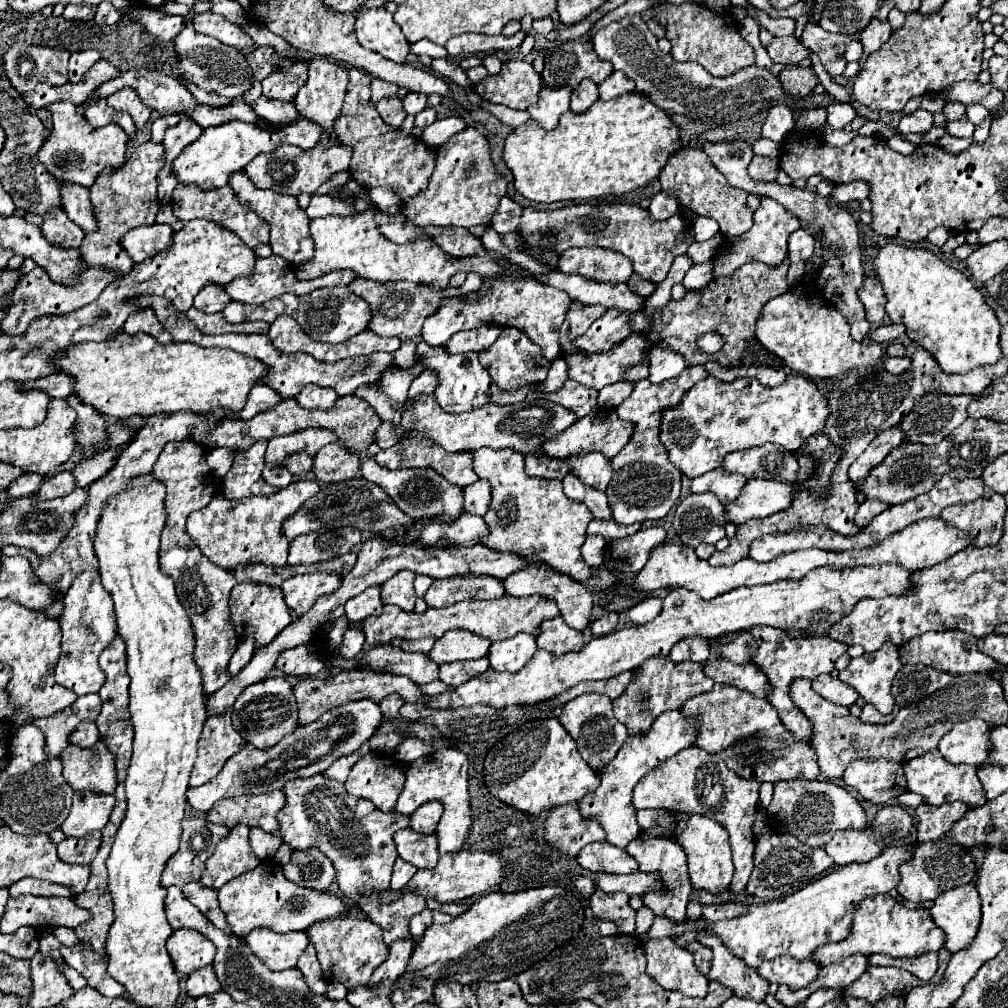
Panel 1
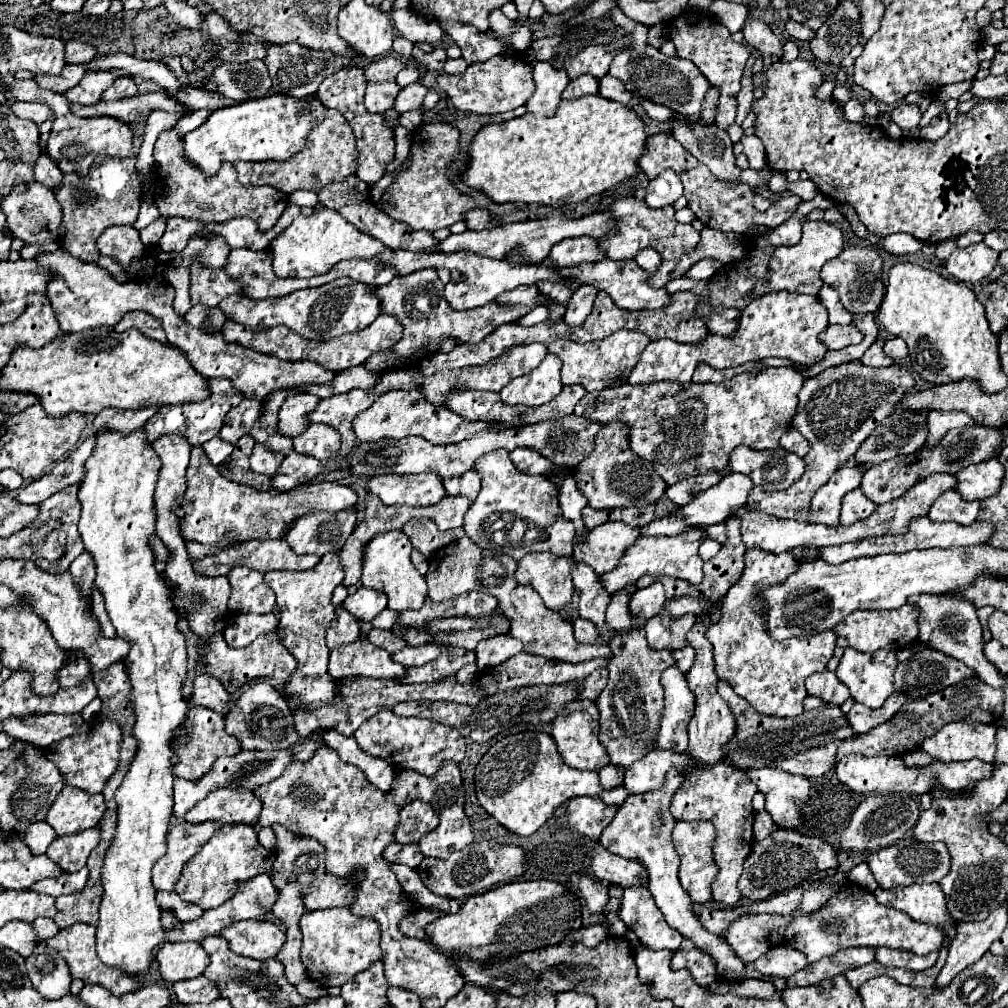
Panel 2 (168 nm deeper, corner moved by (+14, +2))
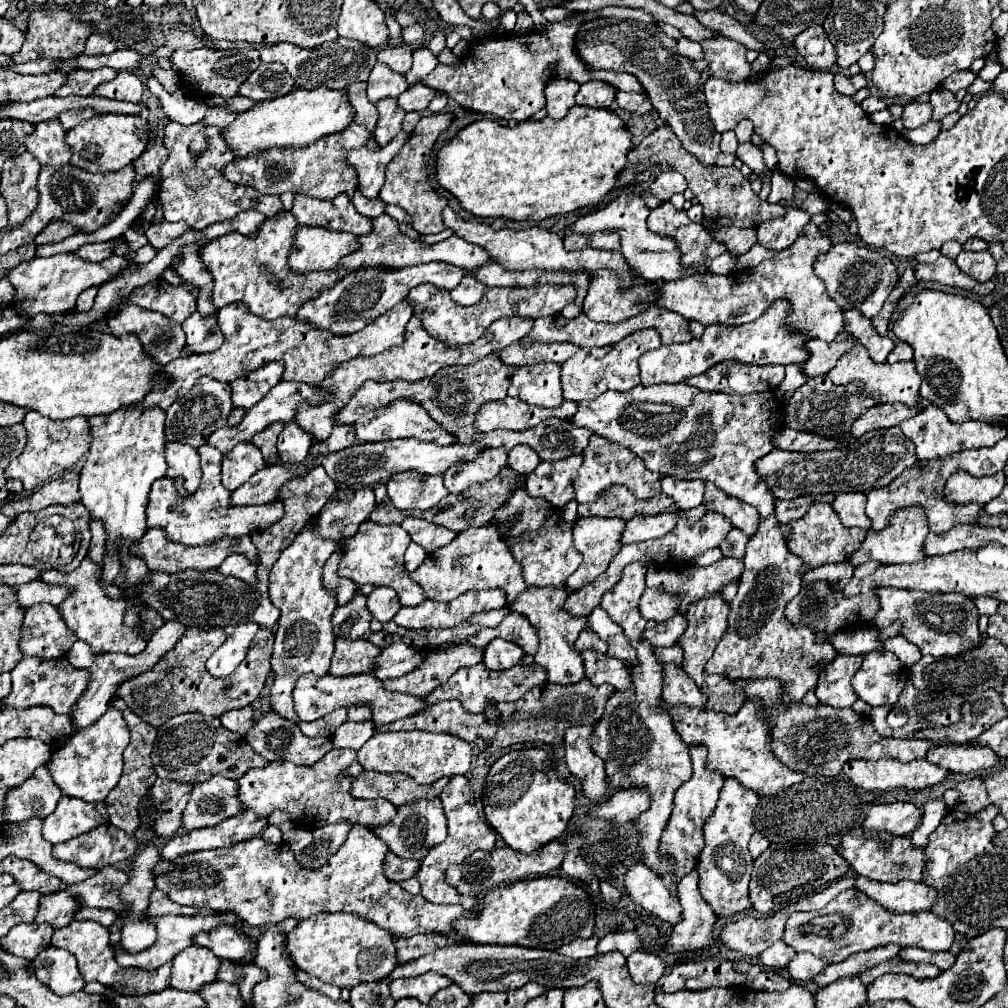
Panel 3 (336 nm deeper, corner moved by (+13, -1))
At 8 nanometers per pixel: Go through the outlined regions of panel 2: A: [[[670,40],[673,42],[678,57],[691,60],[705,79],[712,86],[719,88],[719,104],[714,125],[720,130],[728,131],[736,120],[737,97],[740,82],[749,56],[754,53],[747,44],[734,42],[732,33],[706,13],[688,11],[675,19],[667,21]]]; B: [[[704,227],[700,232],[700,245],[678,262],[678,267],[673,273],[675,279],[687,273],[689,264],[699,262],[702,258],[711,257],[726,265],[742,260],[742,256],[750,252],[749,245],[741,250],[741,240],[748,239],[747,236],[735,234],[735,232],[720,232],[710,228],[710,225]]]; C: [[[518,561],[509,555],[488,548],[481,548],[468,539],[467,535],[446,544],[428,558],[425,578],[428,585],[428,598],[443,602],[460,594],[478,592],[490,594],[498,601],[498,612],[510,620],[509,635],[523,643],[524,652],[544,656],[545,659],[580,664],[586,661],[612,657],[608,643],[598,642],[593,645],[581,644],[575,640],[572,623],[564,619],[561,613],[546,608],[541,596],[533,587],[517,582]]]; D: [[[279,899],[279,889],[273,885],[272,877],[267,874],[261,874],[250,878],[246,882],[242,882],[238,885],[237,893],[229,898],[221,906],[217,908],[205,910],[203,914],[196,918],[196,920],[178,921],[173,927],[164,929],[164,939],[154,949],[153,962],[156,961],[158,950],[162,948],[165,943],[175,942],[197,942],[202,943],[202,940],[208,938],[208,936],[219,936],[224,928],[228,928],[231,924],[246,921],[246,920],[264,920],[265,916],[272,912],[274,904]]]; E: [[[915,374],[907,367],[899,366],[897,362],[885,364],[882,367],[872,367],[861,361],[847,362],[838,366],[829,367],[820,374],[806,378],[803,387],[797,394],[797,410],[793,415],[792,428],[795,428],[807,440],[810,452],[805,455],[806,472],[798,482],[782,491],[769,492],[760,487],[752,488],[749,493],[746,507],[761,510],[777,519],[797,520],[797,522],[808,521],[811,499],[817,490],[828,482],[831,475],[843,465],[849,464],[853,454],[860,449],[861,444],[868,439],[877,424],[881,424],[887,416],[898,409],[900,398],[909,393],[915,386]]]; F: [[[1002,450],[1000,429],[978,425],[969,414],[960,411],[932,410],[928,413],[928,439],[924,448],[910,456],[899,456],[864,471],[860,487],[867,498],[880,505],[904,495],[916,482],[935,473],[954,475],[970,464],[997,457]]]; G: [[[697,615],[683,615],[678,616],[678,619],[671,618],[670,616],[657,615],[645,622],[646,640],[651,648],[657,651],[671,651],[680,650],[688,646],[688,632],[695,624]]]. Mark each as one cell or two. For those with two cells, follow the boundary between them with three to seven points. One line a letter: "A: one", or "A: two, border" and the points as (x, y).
A: one
B: one
C: one
D: one
E: one
F: two, border (978, 425), (953, 428), (934, 446), (924, 447)
G: one

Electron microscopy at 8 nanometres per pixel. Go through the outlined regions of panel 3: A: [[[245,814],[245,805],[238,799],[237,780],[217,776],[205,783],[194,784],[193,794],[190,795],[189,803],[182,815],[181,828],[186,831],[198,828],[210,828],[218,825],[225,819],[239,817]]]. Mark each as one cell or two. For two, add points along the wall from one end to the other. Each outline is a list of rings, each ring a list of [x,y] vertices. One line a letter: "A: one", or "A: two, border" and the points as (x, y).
A: one

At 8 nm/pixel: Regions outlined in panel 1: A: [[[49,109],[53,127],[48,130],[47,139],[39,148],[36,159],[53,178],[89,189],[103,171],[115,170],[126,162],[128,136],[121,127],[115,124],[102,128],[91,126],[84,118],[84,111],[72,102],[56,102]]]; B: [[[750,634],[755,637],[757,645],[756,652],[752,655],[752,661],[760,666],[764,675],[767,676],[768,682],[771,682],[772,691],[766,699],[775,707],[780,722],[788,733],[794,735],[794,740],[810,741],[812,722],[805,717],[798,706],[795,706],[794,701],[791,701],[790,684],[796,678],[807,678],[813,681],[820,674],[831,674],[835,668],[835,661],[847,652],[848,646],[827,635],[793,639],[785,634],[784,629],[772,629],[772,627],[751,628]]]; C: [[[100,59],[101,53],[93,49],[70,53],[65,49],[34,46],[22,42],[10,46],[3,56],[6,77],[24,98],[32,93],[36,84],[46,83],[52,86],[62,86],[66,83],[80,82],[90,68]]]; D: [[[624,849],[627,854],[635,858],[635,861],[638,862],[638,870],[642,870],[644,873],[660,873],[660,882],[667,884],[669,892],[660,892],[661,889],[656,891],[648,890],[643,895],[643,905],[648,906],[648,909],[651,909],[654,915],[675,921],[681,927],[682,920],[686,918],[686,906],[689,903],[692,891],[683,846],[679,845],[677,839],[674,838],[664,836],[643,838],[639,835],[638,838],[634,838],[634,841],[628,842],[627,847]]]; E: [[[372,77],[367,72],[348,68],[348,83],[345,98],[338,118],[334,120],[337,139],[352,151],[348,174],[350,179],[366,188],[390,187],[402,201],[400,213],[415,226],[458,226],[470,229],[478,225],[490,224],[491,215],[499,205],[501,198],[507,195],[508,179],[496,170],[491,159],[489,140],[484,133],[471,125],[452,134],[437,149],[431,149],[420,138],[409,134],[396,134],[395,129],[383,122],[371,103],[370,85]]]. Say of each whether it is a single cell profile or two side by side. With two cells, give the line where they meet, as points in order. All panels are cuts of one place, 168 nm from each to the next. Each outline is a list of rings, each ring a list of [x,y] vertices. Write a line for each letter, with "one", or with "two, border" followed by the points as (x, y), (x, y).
A: one
B: one
C: two, border (70, 53), (67, 61), (68, 82)
D: one
E: two, border (435, 150), (435, 163), (428, 178), (428, 184), (423, 191), (402, 201)

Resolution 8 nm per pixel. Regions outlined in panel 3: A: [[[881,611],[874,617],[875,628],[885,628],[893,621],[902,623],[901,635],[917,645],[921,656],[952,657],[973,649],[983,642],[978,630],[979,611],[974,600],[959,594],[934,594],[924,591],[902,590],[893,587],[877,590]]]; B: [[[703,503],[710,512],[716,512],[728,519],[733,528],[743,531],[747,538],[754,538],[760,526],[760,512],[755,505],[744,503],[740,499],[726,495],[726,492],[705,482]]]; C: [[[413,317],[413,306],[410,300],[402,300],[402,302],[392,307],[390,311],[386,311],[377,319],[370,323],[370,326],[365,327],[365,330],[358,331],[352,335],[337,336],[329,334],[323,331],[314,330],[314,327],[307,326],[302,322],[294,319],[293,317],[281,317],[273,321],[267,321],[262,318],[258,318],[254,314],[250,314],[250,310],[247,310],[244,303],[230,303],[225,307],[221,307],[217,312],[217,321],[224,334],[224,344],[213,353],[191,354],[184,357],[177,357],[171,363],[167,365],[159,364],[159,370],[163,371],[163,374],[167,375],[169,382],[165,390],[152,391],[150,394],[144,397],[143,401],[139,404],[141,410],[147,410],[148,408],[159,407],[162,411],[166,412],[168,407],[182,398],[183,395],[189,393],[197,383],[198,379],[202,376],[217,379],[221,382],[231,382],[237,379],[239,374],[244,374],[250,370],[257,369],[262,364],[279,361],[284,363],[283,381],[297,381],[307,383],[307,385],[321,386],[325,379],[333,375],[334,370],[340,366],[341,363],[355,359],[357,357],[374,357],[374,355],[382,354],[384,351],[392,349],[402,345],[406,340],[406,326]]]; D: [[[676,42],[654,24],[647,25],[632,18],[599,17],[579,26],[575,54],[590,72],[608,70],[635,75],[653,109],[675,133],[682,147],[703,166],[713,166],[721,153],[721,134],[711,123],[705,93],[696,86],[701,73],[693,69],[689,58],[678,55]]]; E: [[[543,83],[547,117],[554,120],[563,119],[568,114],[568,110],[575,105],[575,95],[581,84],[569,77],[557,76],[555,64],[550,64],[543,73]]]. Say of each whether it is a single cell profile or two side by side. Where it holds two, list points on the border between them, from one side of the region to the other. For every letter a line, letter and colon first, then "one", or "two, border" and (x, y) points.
A: one
B: one
C: one
D: one
E: one

